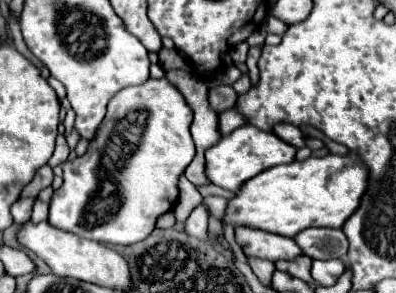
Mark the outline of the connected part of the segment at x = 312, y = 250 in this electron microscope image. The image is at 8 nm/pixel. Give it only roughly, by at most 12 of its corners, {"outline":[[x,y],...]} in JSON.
{"outline":[[303,229],[295,243],[311,259],[345,259],[341,229]]}

